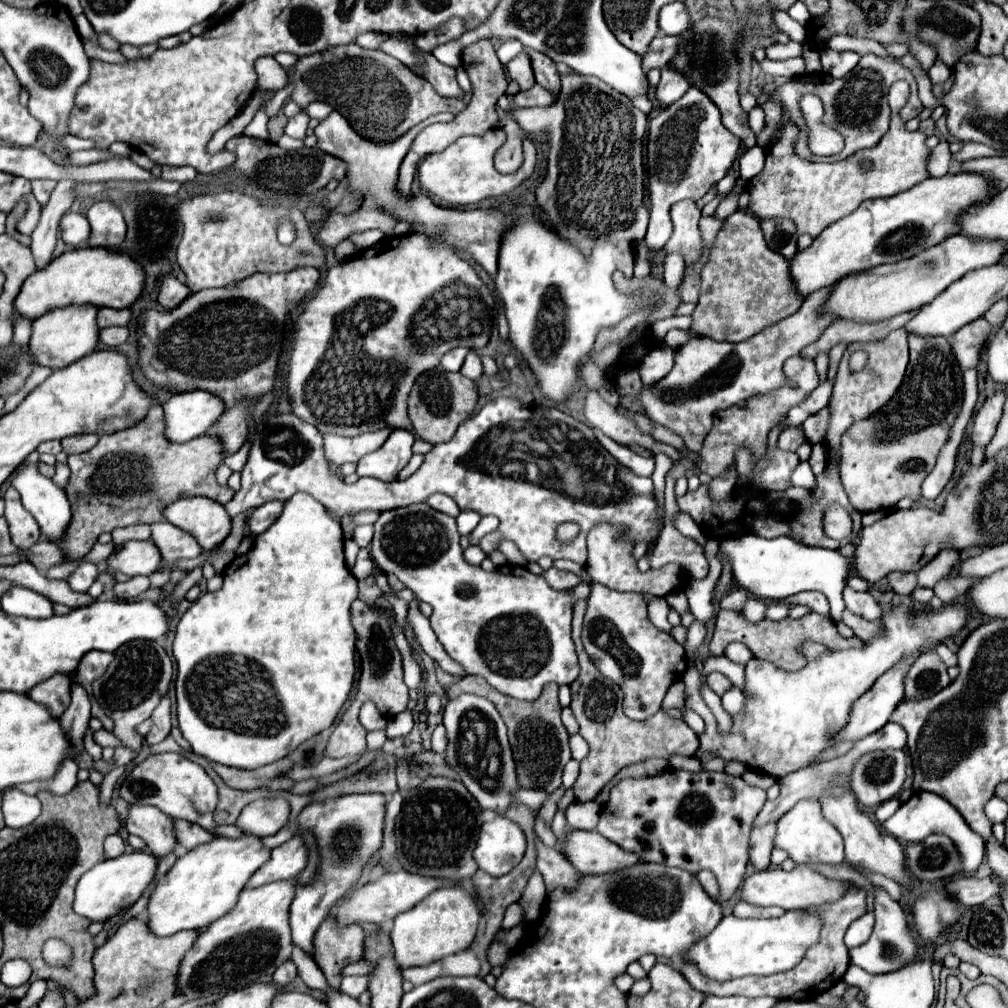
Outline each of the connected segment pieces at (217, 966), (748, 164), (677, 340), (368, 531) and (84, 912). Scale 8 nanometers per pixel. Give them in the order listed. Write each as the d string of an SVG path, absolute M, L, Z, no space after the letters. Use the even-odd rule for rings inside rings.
M294 880L272 882L260 888L240 892L240 900L236 902L236 906L228 914L224 914L220 920L204 928L198 934L198 940L192 946L192 950L188 950L184 960L180 962L180 972L176 978L178 996L184 996L186 1000L196 1000L196 998L208 998L214 994L214 1000L218 1000L220 996L226 996L236 988L244 988L252 982L270 978L276 970L278 954L280 954L280 964L288 960L292 954L292 938L290 938L290 926L288 926L288 908L292 898L294 898Z
M754 146L748 148L742 156L740 156L740 178L744 180L752 180L754 176L758 176L764 168L764 148L762 146Z
M671 329L665 336L664 341L668 346L673 349L678 348L682 344L685 344L690 339L690 336L697 336L697 334L690 329L690 335L687 335L689 330Z
M358 526L354 530L354 542L360 546L360 548L368 548L370 540L372 540L372 534L374 534L374 528L372 526Z
M134 850L134 852L126 852L118 858L96 864L92 870L88 870L80 878L80 882L76 886L76 896L74 896L74 904L72 904L74 912L92 922L104 922L104 920L120 914L124 908L130 908L152 882L154 872L156 872L156 862L158 862L156 856Z

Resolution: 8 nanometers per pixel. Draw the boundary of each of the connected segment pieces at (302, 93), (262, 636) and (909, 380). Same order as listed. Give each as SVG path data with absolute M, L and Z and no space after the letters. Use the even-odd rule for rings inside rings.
M344 44L302 56L296 62L294 84L296 88L290 98L296 104L306 108L314 100L328 102L358 134L376 142L394 140L432 114L458 114L464 110L464 102L460 98L440 96L426 78L416 76L408 66L400 64L400 60L380 50L360 48L358 44Z
M298 492L290 500L286 500L284 510L280 518L260 536L256 536L254 546L244 556L236 556L226 568L224 568L224 586L218 592L206 592L202 594L190 610L182 616L176 638L174 638L174 658L178 662L178 678L176 678L176 696L178 696L178 726L184 738L190 742L192 750L204 758L210 758L224 766L234 768L260 768L266 764L272 764L276 760L286 758L292 754L304 740L316 736L318 732L332 726L334 718L338 716L340 708L344 706L352 680L354 680L354 628L350 624L350 604L358 596L356 578L350 574L344 562L344 550L342 550L342 526L336 518L330 516L330 512L312 496Z
M908 336L908 346L910 346L910 362L896 396L880 412L876 412L876 416L852 424L848 432L844 432L840 442L838 474L850 498L850 504L858 512L888 510L896 506L904 496L910 496L914 502L920 500L920 484L926 478L926 474L934 468L936 456L944 446L948 430L962 404L962 372L948 346L948 338Z

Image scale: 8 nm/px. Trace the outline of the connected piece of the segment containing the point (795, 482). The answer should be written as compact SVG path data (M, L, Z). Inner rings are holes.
M808 461L800 462L791 476L792 486L814 491L816 488L815 476Z

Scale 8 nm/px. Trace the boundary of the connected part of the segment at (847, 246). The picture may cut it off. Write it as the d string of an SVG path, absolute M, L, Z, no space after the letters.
M946 174L940 178L926 178L924 182L916 184L916 188L910 188L890 198L864 200L864 204L860 204L848 218L842 218L830 224L828 228L824 228L824 232L818 238L814 238L808 250L796 252L796 256L790 262L790 276L792 276L792 284L796 284L796 294L806 298L820 288L836 284L842 276L848 276L850 272L868 270L878 264L900 262L942 242L944 238L956 232L956 218L960 216L962 210L966 210L972 202L992 194L994 192L988 190L988 182L978 174Z

